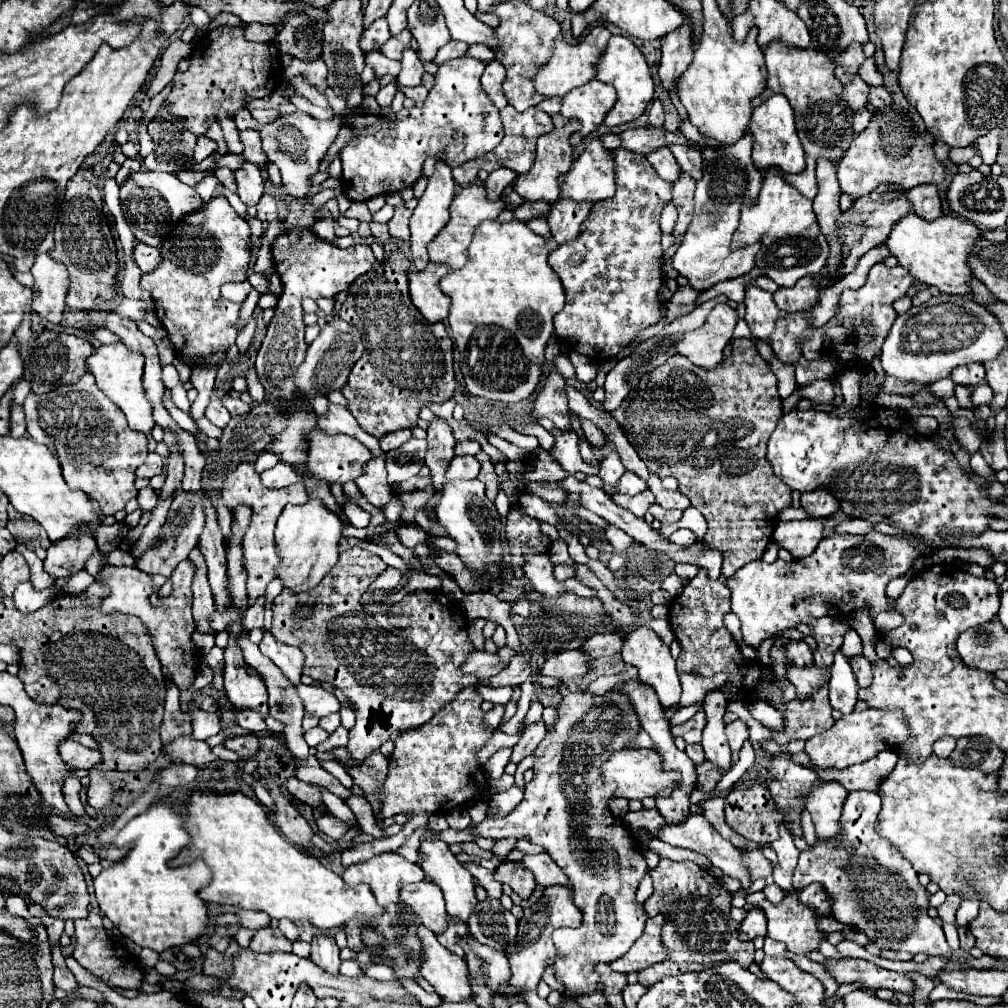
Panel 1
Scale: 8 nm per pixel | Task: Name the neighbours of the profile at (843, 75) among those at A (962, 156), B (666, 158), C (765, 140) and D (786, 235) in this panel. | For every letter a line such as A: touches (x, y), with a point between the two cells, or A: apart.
A: apart
B: apart
C: apart
D: apart

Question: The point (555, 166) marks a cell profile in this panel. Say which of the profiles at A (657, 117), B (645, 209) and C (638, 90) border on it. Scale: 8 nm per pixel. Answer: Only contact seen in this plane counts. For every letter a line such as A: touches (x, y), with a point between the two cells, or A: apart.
A: apart
B: apart
C: apart

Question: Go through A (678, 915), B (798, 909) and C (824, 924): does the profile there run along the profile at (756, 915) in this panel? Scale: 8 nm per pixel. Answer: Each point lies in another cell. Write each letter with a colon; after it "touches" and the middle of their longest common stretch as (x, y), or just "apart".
A: touches (739, 938)
B: touches (765, 917)
C: apart

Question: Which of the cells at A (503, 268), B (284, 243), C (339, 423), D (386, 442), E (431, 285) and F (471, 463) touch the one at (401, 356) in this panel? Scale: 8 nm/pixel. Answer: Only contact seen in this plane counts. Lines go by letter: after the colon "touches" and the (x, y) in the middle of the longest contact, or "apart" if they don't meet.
A: touches (452, 339)
B: touches (361, 274)
C: touches (359, 425)
D: touches (395, 430)
E: touches (415, 305)
F: apart

